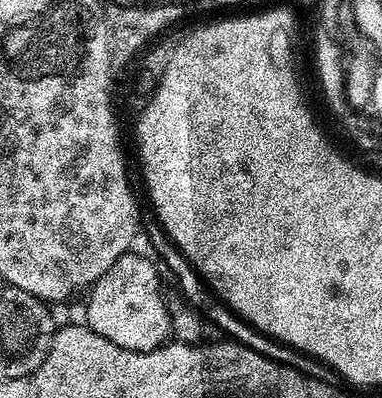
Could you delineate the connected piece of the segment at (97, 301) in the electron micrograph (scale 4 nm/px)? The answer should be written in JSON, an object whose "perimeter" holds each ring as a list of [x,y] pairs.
{"perimeter":[[[136,251],[123,253],[91,286],[88,297],[86,324],[98,335],[126,347],[130,351],[154,351],[169,340],[172,332],[172,317],[168,314],[165,298],[160,298],[160,277],[156,269]]]}

